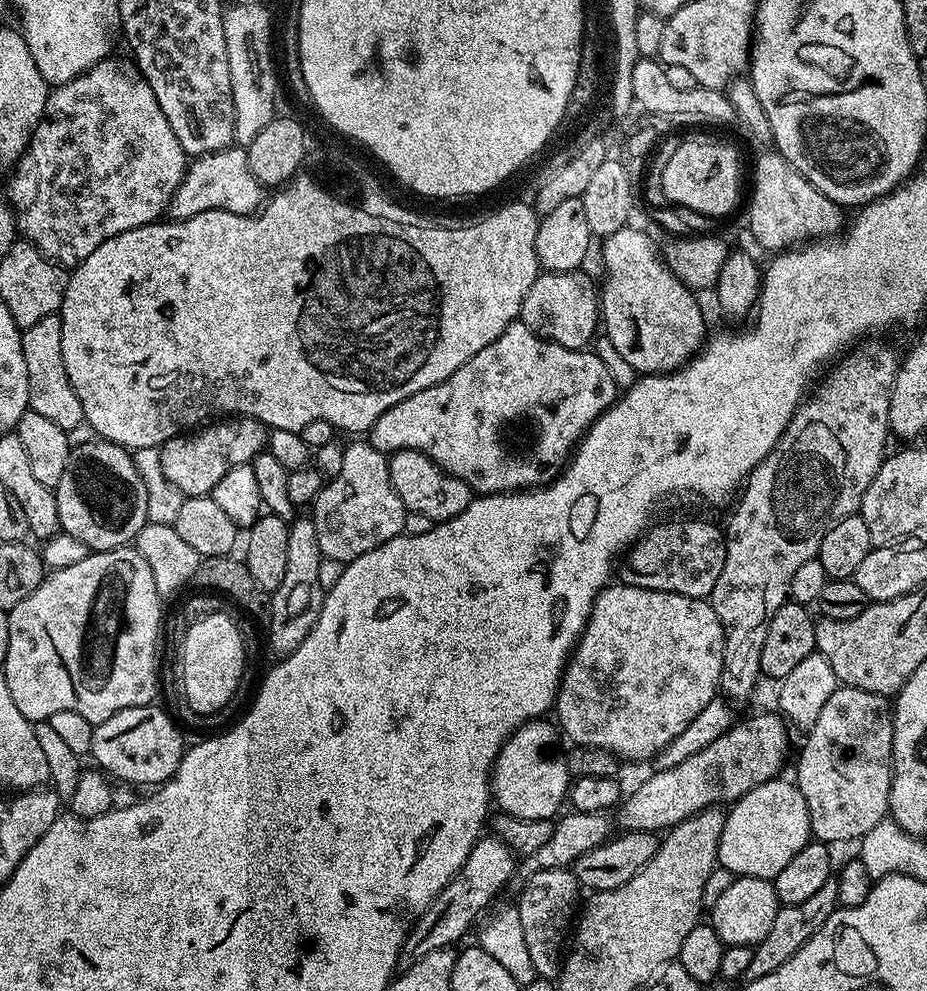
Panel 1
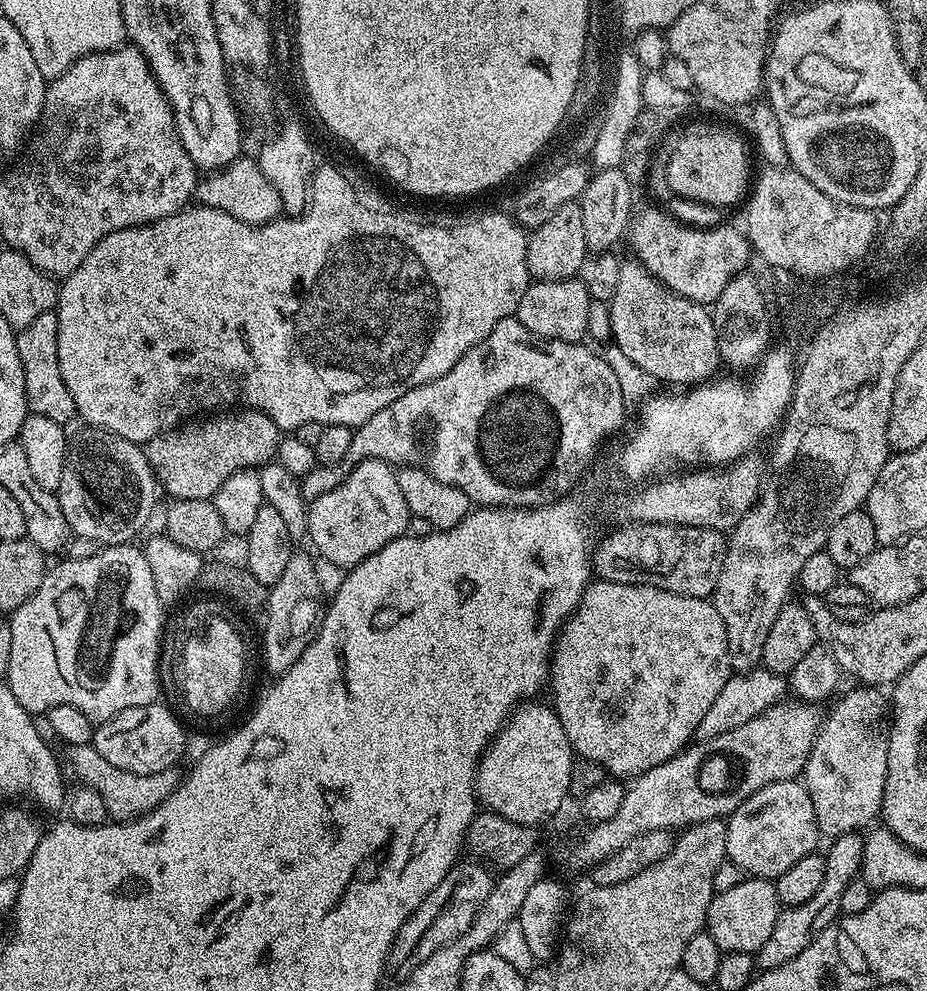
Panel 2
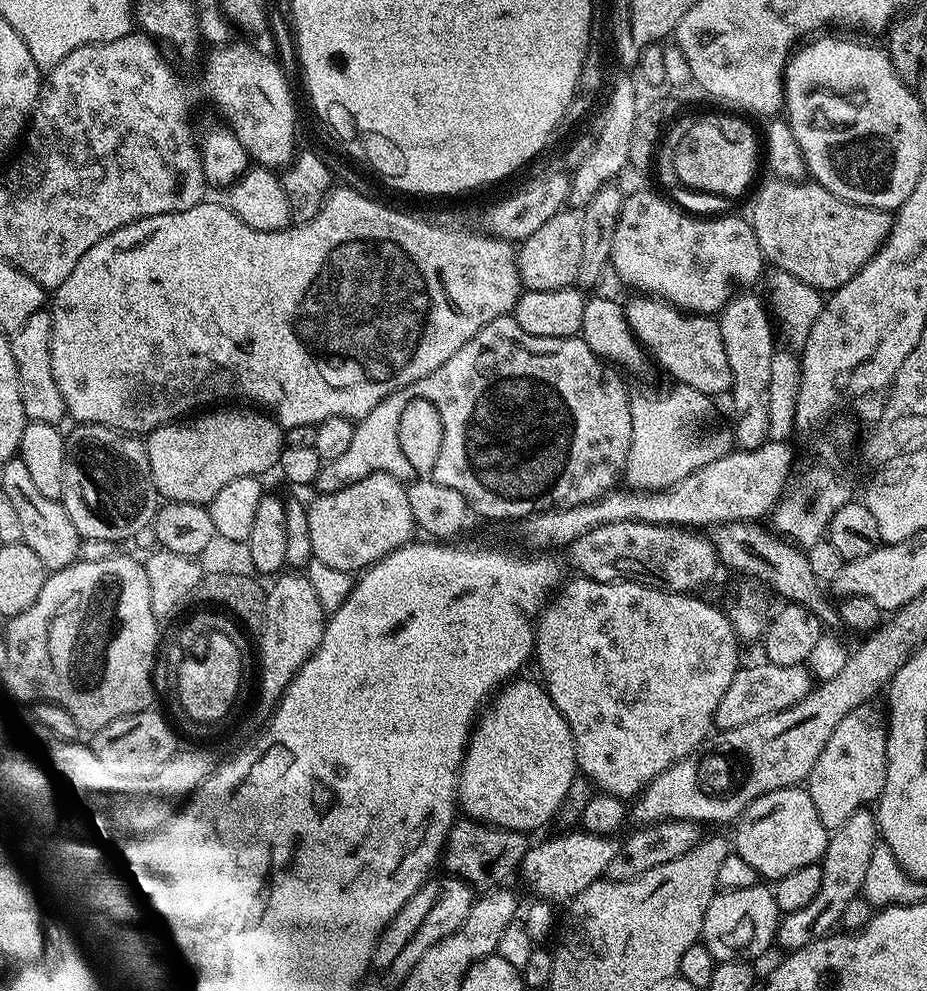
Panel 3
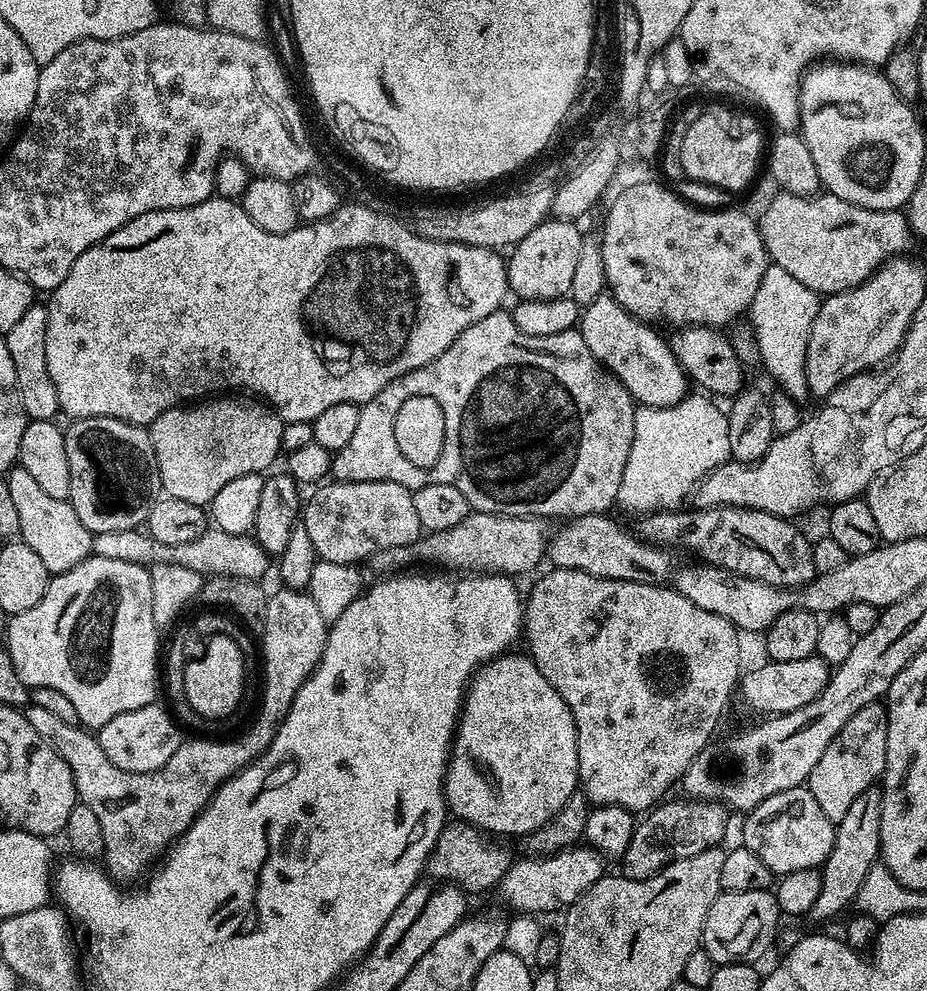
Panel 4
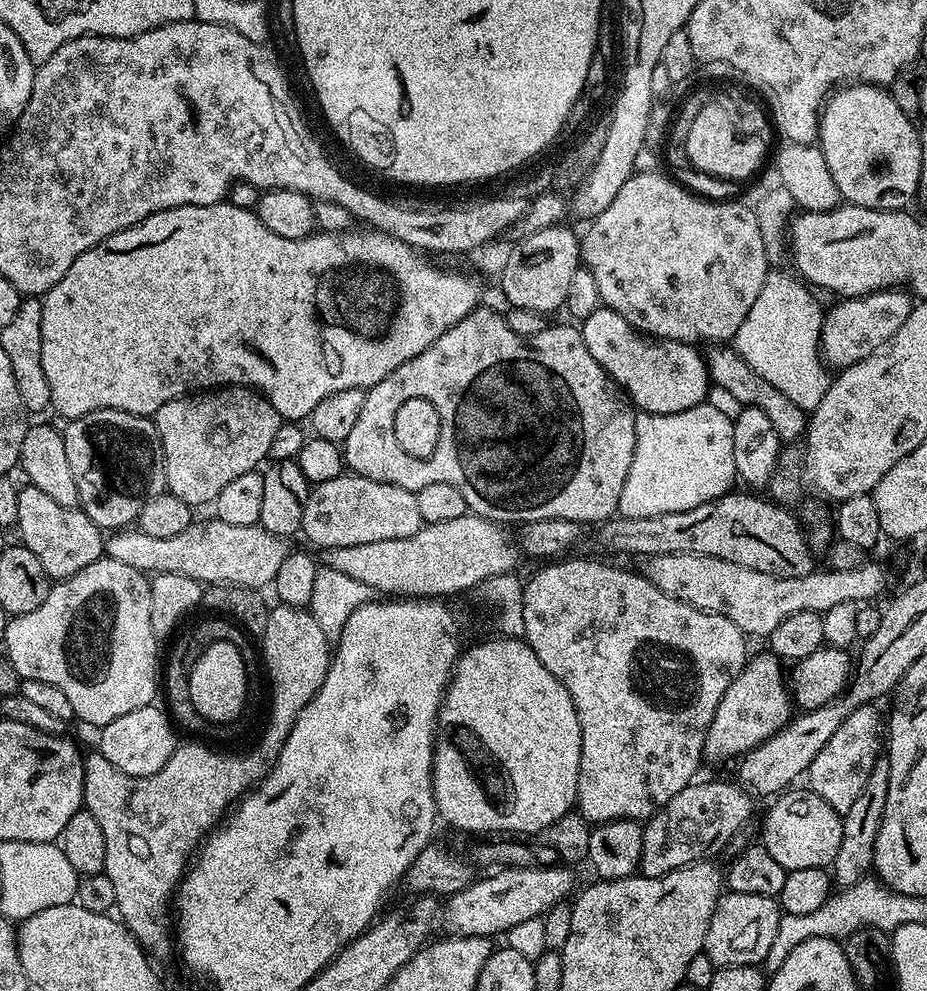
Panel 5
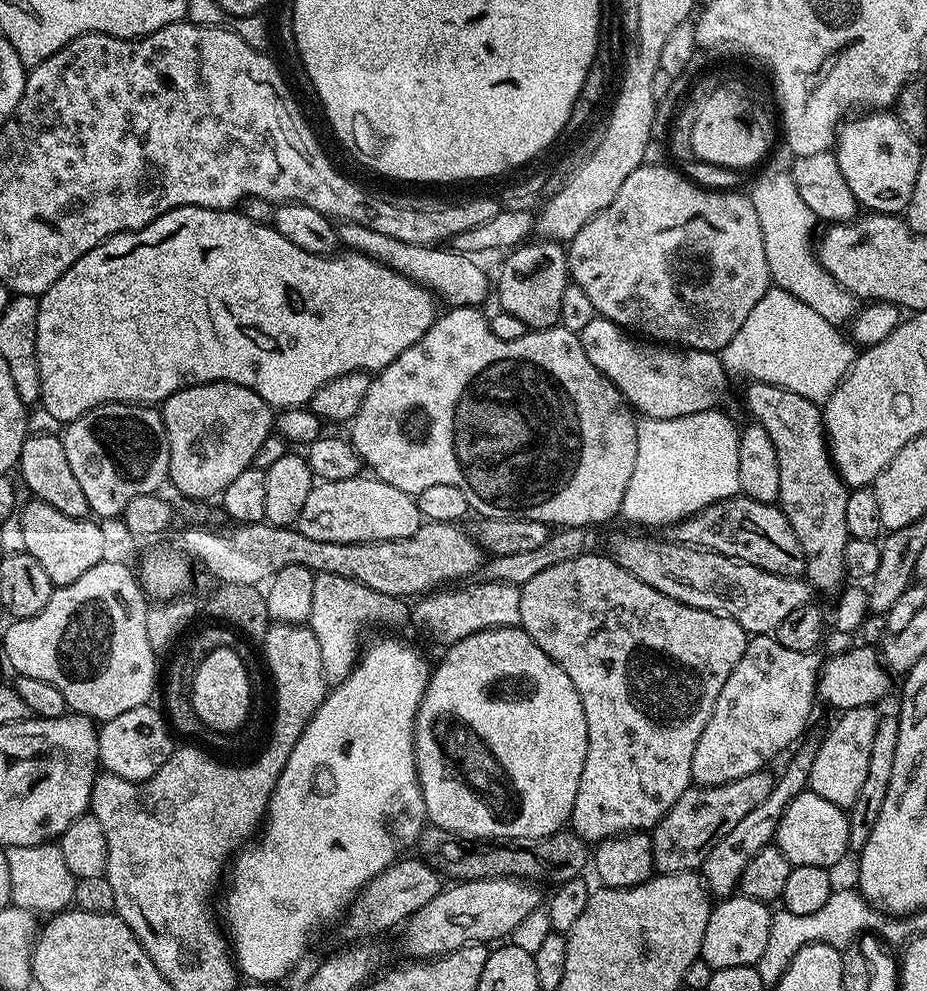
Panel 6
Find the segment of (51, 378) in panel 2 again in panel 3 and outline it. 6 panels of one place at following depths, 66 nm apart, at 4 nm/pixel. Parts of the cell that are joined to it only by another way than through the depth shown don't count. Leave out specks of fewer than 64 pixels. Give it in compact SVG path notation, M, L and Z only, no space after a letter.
M41 310L30 314L22 330L11 333L12 353L18 366L18 382L24 403L24 415L31 422L46 422L59 425L60 419L68 416L68 407L54 382L54 366L50 362L50 334L52 333L52 313Z

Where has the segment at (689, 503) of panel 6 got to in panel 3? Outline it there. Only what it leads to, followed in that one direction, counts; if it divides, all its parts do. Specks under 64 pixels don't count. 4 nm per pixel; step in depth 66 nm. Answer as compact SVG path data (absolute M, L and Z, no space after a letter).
M684 385L679 387L680 392L640 392L630 399L630 416L632 418L632 445L630 454L624 463L623 479L628 479L627 487L641 492L660 492L663 488L674 486L682 482L694 470L714 462L714 458L722 458L733 451L734 437L731 431L700 432L700 423L708 416L713 401L709 397L694 392Z

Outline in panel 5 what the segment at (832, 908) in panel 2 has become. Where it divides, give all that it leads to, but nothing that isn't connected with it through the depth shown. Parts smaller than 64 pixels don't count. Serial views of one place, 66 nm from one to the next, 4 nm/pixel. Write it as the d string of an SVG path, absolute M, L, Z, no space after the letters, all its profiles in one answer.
M881 758L874 762L870 778L866 778L866 786L862 786L862 791L850 805L850 810L842 814L842 846L838 846L838 854L830 865L830 875L837 889L854 886L854 882L869 875L874 858L874 842L878 838L878 830L882 826L886 810L886 794L890 794L890 762L887 758Z

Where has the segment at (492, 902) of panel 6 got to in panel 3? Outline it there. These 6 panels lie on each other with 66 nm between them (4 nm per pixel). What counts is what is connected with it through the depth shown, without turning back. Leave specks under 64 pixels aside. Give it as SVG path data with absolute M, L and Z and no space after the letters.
M583 830L564 832L561 836L552 836L541 844L533 843L529 847L522 865L522 876L524 872L529 886L540 895L537 897L541 901L571 902L578 894L582 894L582 890L586 890L586 886L590 886L607 873L620 846L621 841L612 836L599 836Z

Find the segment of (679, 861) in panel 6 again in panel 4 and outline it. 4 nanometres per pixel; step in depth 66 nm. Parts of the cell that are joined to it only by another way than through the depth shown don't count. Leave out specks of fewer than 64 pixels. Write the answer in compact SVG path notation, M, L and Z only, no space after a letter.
M669 799L657 804L643 817L645 820L641 819L637 823L630 846L622 858L623 875L629 876L631 880L645 880L661 872L667 864L682 858L694 858L694 854L702 854L702 850L710 850L721 843L720 839L728 828L729 809L719 800L683 799Z

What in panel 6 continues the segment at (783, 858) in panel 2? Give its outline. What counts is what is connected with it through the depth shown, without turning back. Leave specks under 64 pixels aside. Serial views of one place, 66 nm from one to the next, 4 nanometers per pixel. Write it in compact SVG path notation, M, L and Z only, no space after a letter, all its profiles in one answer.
M806 790L798 794L798 798L790 802L790 806L786 806L778 822L774 843L794 866L835 869L835 864L850 852L847 811L834 806L834 802L826 802L826 798L814 794L811 790Z

